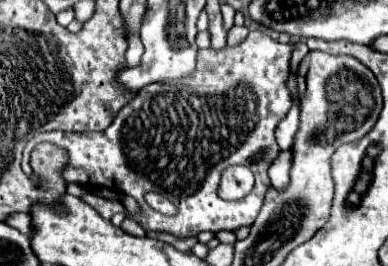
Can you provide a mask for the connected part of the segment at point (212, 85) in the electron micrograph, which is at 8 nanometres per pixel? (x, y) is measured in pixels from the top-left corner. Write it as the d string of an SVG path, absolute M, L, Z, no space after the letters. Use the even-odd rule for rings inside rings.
M250 31L250 35L236 47L224 47L220 51L200 49L198 51L198 67L192 75L172 81L150 83L142 87L142 109L120 109L114 117L112 125L102 133L64 133L50 131L36 135L30 139L23 150L22 169L27 172L30 167L30 153L34 145L42 141L50 141L54 145L62 145L68 149L70 163L66 169L68 183L80 185L100 185L114 189L124 195L132 195L144 215L136 217L136 221L146 231L168 231L176 237L194 237L200 231L234 231L242 225L252 225L258 209L262 207L264 193L270 185L268 167L280 153L276 145L276 125L284 119L288 109L292 107L292 97L286 89L288 81L288 61L292 53L292 43L278 43L270 35L262 31ZM230 165L248 165L256 175L254 191L238 201L224 201L216 195L220 173ZM146 193L166 195L176 207L178 213L174 217L166 217L144 201Z

